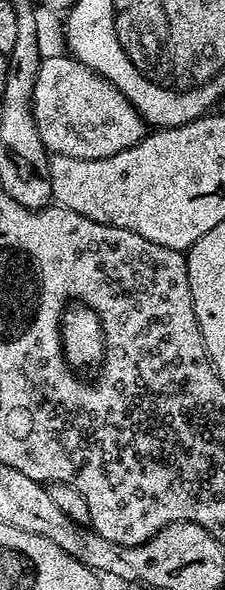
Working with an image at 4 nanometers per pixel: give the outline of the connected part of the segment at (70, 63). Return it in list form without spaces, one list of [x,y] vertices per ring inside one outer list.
[[[70,54],[48,60],[40,59],[37,82],[31,95],[31,109],[35,115],[35,125],[41,134],[41,142],[46,146],[48,153],[56,156],[82,160],[109,158],[121,150],[137,146],[149,132],[147,121],[128,102],[125,94],[117,90],[117,86],[113,86],[104,76],[97,74]]]

